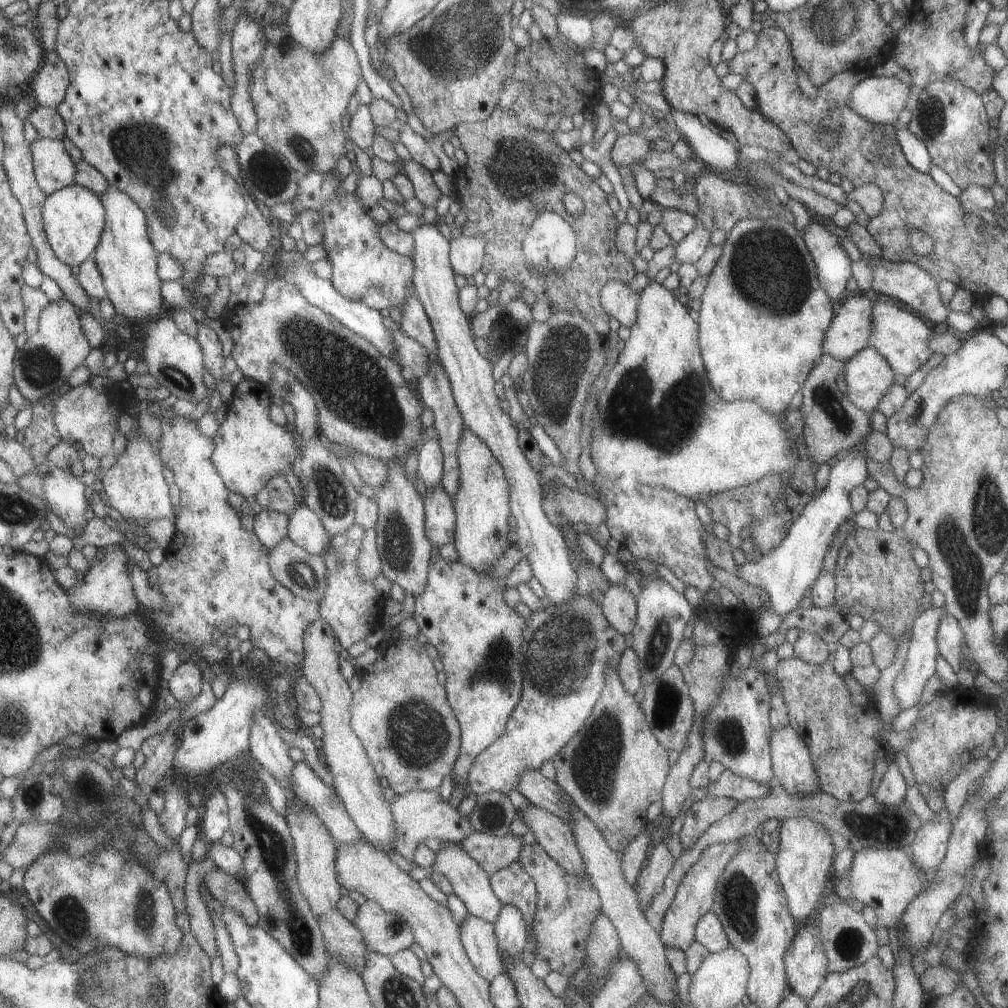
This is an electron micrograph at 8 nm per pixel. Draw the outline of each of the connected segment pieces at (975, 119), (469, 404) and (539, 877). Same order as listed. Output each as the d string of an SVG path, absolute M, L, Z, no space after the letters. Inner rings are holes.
M945 78L923 86L915 95L917 102L906 128L923 142L931 163L944 171L960 190L969 184L987 189L996 184L989 158L988 119L979 94Z
M434 219L423 220L411 233L415 251L415 294L431 320L439 359L449 376L454 397L464 418L466 428L480 436L496 454L497 460L504 466L512 491L512 516L517 522L515 546L521 549L531 563L534 576L543 583L546 595L554 601L568 601L577 590L578 572L573 564L568 542L561 533L561 528L554 525L543 512L544 491L541 490L541 474L533 466L528 456L520 447L520 430L510 413L503 412L499 396L495 394L497 382L493 378L493 363L486 358L479 348L472 330L471 317L459 306L459 288L455 284L455 273L451 255L451 240L447 240L437 228Z
M538 842L525 845L518 862L532 875L539 892L539 906L533 925L539 952L531 970L539 980L543 980L553 971L571 978L585 965L585 942L589 938L595 919L599 916L600 898L588 877L581 878L569 874Z

